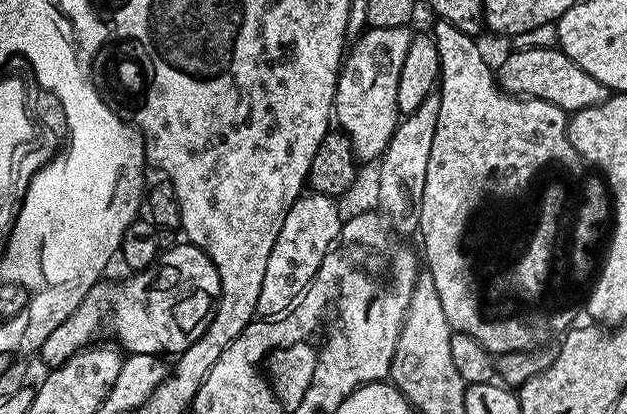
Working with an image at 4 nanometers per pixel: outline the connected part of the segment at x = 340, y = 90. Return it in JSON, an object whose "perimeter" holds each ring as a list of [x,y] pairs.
{"perimeter":[[[410,26],[393,29],[368,27],[350,44],[335,86],[333,119],[351,139],[356,160],[378,160],[393,137],[395,126],[401,118],[397,105],[397,81],[405,53],[413,38]]]}

